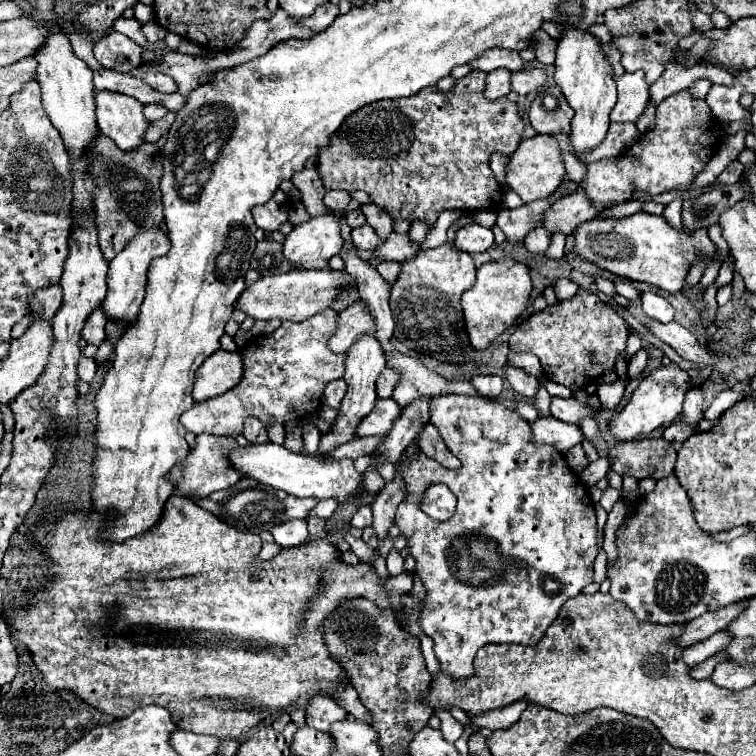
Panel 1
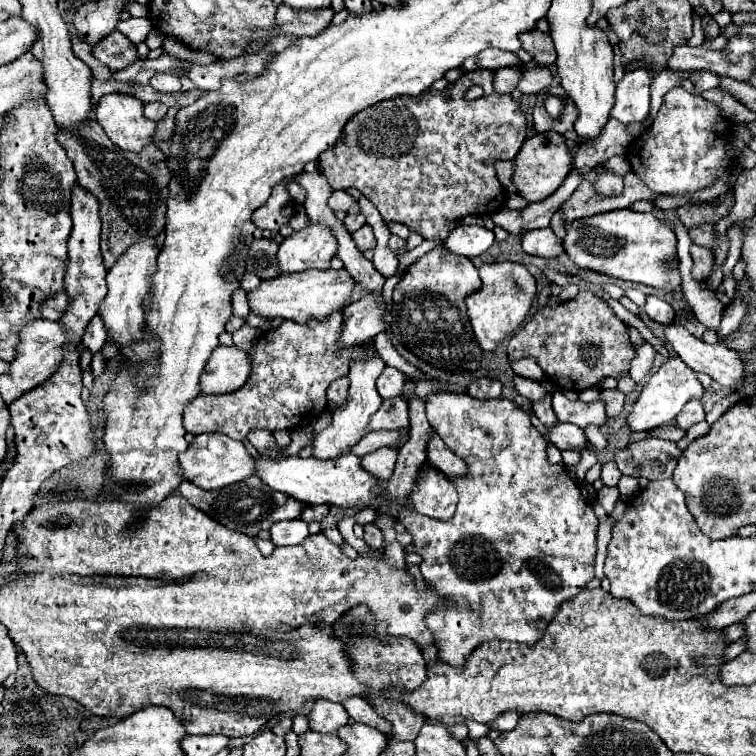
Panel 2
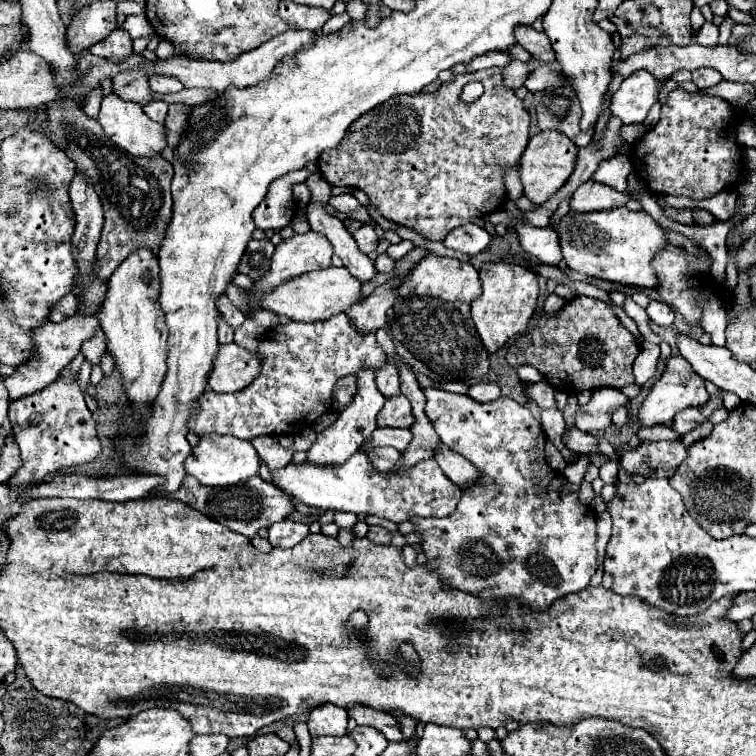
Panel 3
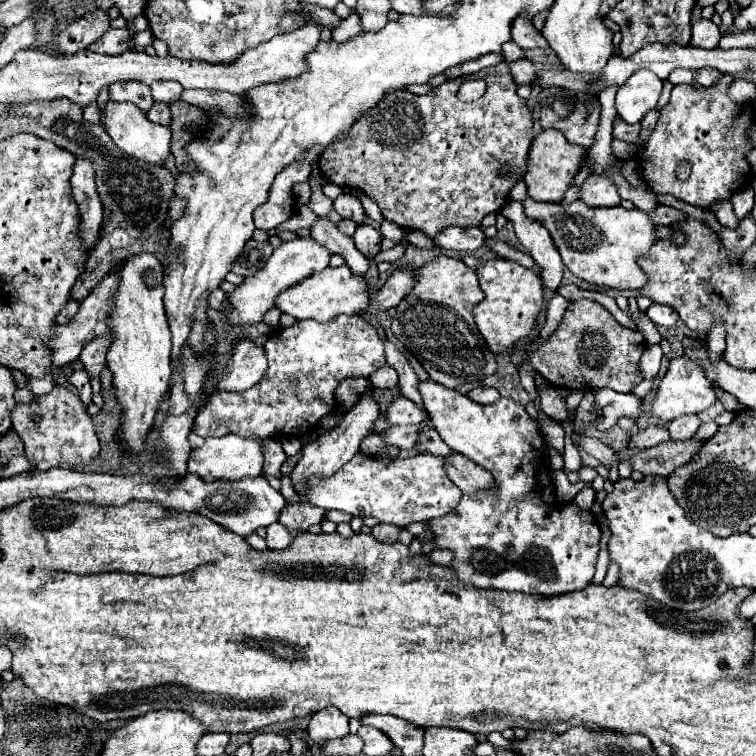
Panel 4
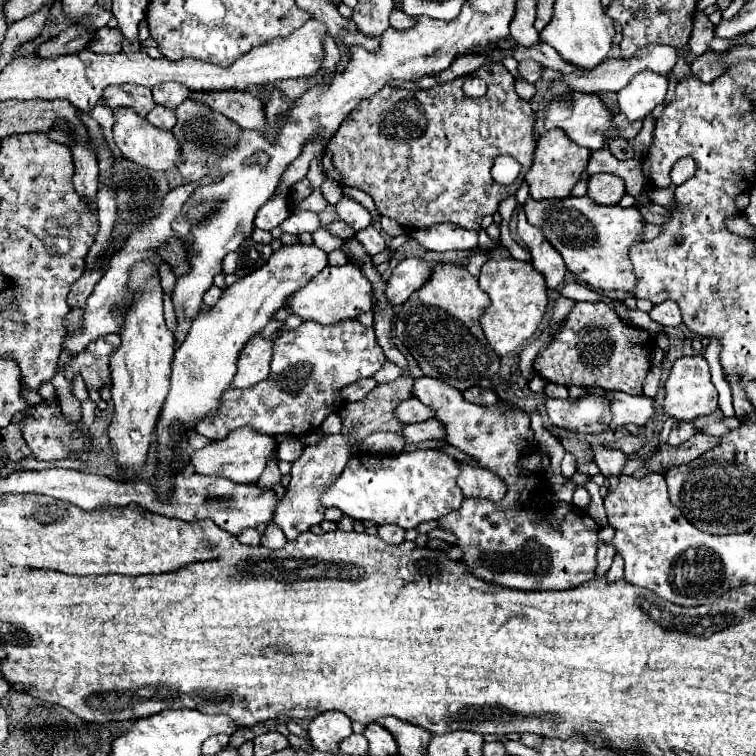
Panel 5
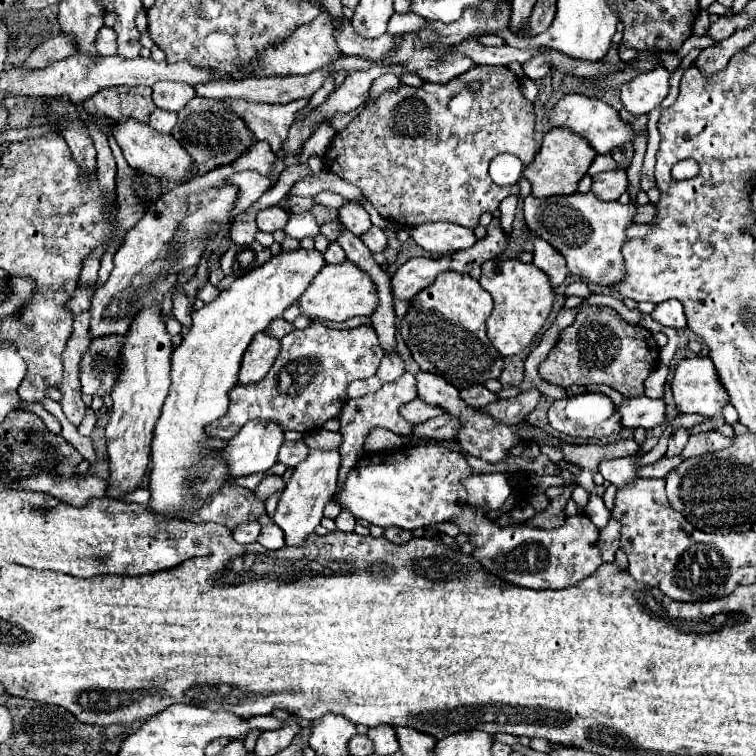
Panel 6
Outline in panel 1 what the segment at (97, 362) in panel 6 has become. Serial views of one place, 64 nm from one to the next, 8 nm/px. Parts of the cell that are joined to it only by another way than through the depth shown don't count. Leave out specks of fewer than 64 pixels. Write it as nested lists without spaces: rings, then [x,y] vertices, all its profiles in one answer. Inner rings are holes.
[[[98,306],[92,314],[90,314],[90,318],[88,318],[88,322],[84,322],[84,330],[82,330],[82,336],[86,338],[86,342],[92,342],[92,344],[100,344],[102,340],[104,340],[104,324],[106,324],[106,314],[104,314],[104,310],[102,310],[102,306]]]

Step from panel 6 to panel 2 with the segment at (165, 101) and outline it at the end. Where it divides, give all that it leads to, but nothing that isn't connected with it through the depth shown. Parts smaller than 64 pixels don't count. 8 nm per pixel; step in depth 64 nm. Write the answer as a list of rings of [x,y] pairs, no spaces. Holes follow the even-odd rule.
[[[154,74],[150,78],[150,86],[156,88],[158,92],[178,92],[180,80],[174,74]]]

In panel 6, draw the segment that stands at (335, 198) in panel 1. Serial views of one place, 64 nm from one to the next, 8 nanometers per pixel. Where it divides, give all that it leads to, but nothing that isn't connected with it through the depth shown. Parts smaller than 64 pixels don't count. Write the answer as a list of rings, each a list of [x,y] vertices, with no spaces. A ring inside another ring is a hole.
[[[346,202],[346,204],[338,210],[338,214],[340,214],[340,222],[342,222],[352,234],[356,234],[356,236],[364,234],[364,232],[372,226],[370,214],[368,214],[368,212],[362,208],[362,204],[358,204],[358,202]]]

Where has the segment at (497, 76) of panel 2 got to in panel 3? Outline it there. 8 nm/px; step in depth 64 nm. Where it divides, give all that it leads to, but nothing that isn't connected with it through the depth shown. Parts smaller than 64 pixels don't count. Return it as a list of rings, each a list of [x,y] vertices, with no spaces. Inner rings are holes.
[[[512,60],[506,68],[504,68],[504,86],[516,90],[524,84],[524,80],[528,78],[530,74],[530,64],[526,62],[518,62],[518,60]]]

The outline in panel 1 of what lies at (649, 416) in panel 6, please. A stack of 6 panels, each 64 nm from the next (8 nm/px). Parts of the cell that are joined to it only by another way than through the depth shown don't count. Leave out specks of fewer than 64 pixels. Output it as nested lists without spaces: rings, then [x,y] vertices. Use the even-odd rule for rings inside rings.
[[[552,398],[550,412],[554,418],[558,418],[562,422],[570,422],[570,424],[580,424],[580,418],[598,414],[574,398]]]

